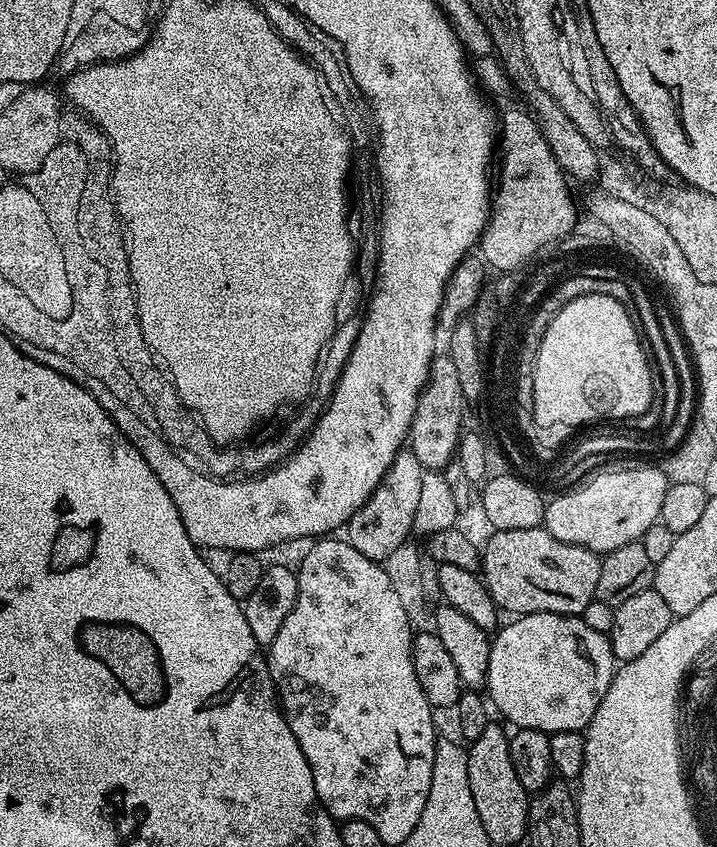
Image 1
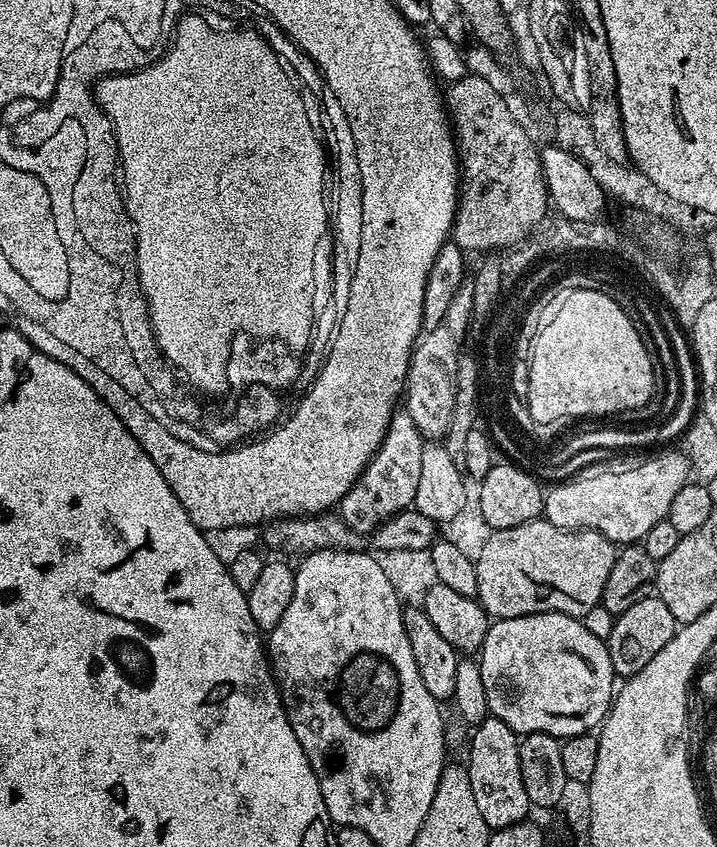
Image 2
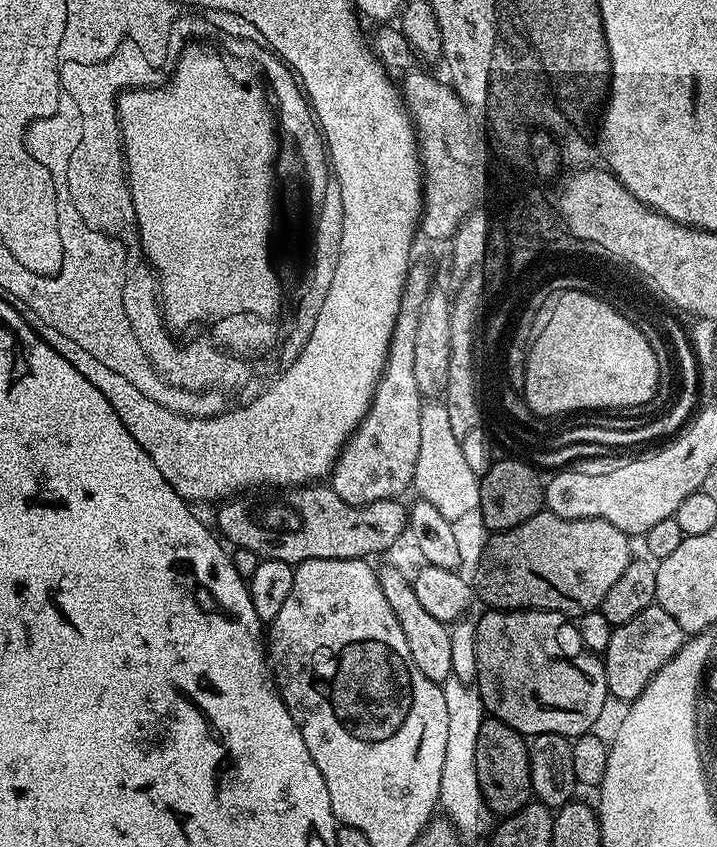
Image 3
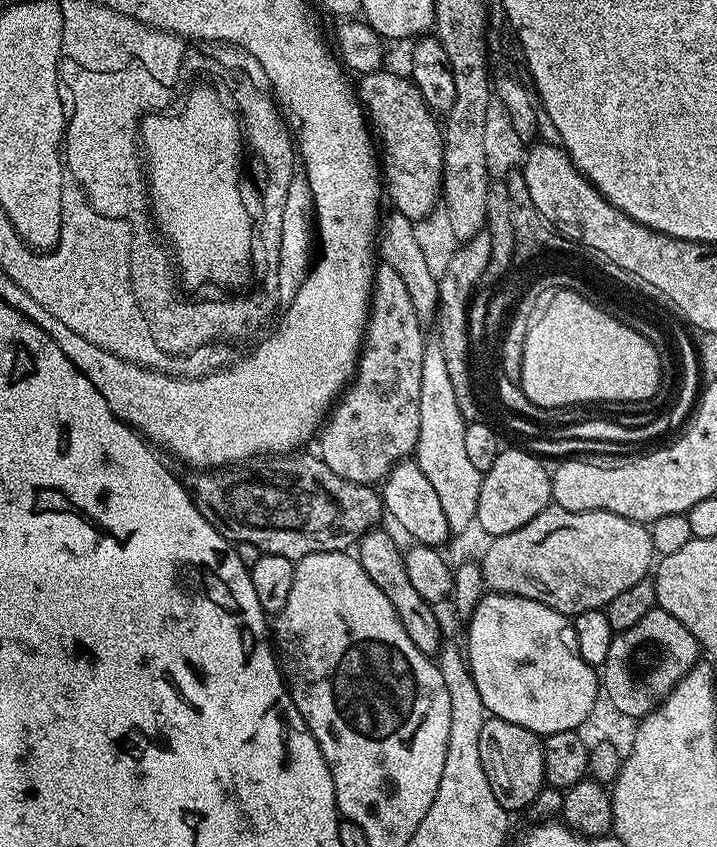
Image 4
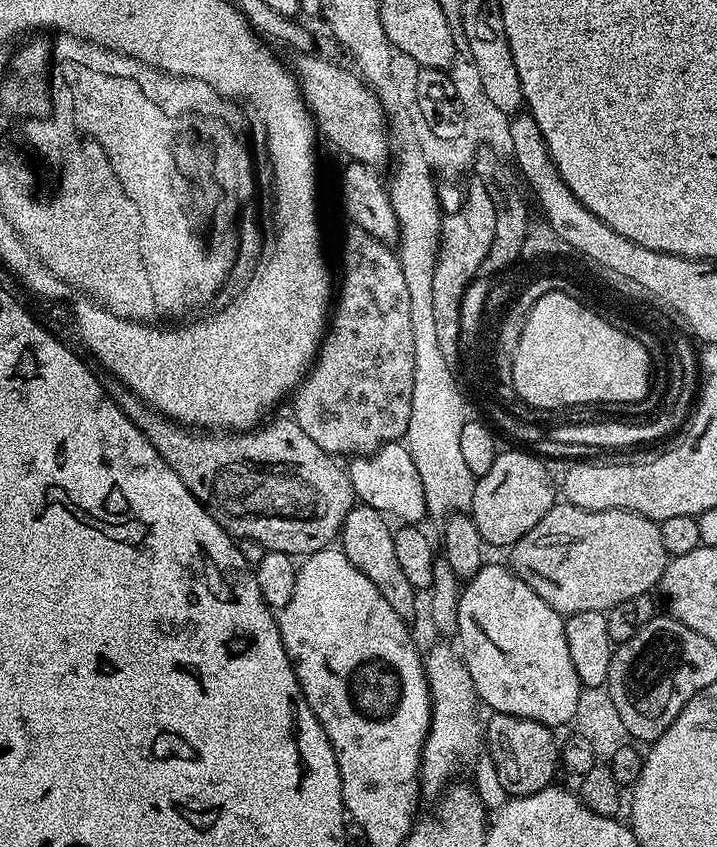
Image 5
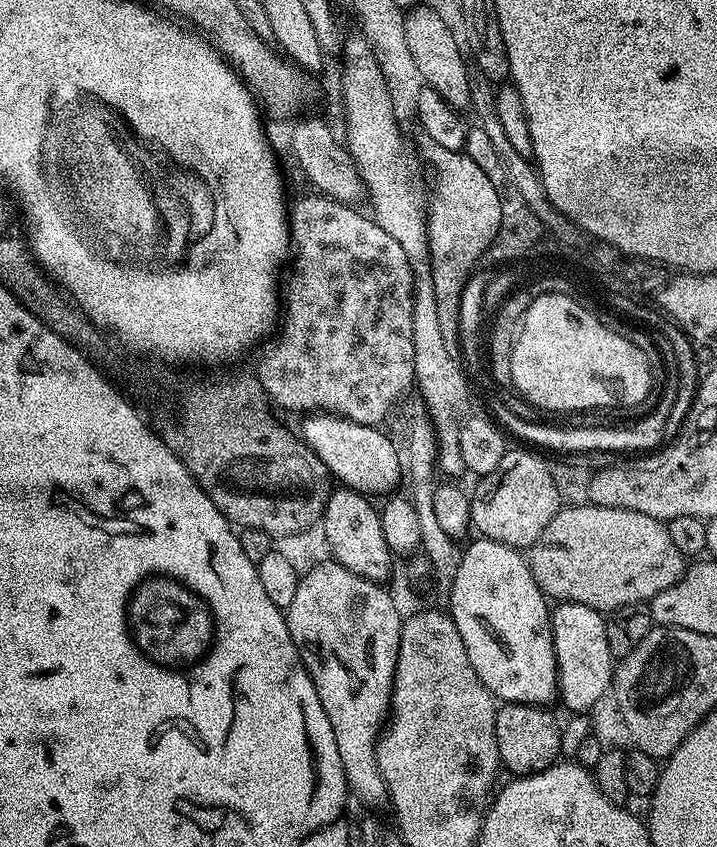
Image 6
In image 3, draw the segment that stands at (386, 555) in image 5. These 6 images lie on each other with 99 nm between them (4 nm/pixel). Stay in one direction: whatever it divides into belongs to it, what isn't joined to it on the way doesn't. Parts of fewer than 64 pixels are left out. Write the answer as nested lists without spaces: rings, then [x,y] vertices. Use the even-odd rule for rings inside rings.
[[[389,562],[382,564],[376,568],[378,586],[382,586],[382,595],[386,597],[386,602],[390,602],[390,610],[394,610],[394,618],[398,618],[398,626],[402,626],[402,635],[406,638],[410,655],[414,658],[414,663],[418,665],[418,670],[422,670],[422,674],[426,674],[430,682],[442,685],[444,680],[453,676],[449,625],[438,622],[434,614],[426,611],[422,606],[422,601],[418,599],[418,594],[414,594],[411,579],[404,576],[401,570]]]

